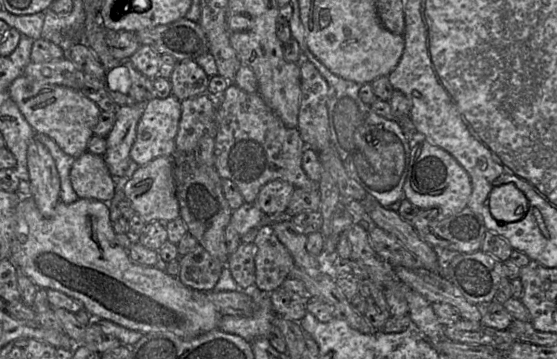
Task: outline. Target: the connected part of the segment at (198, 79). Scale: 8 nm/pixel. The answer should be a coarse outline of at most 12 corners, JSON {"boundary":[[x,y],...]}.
{"boundary":[[194,60],[169,77],[180,101],[206,93],[209,78]]}

